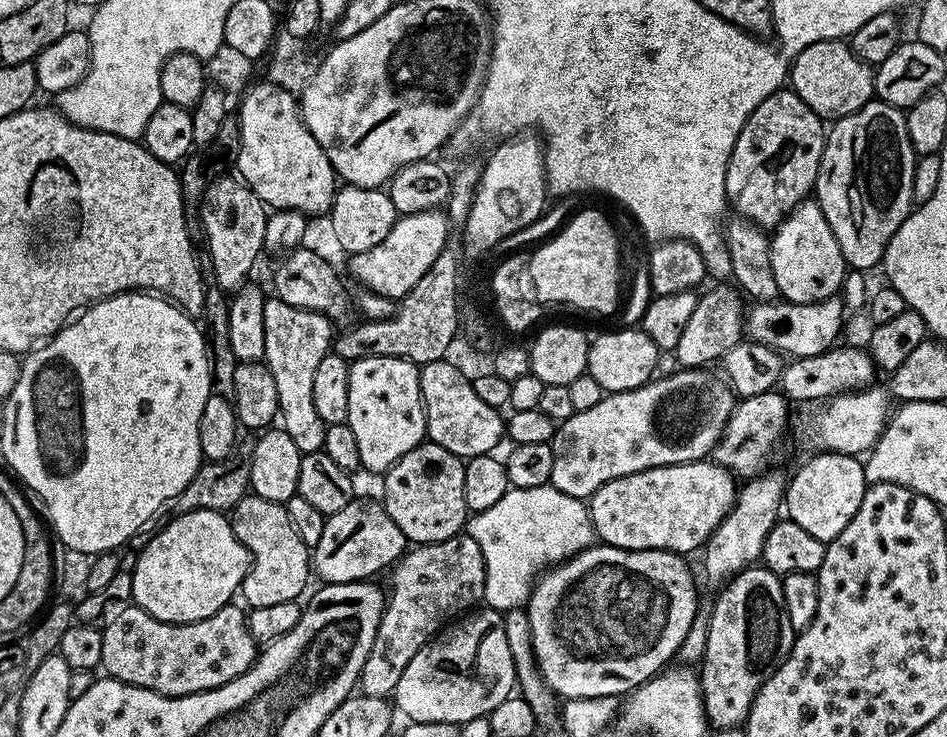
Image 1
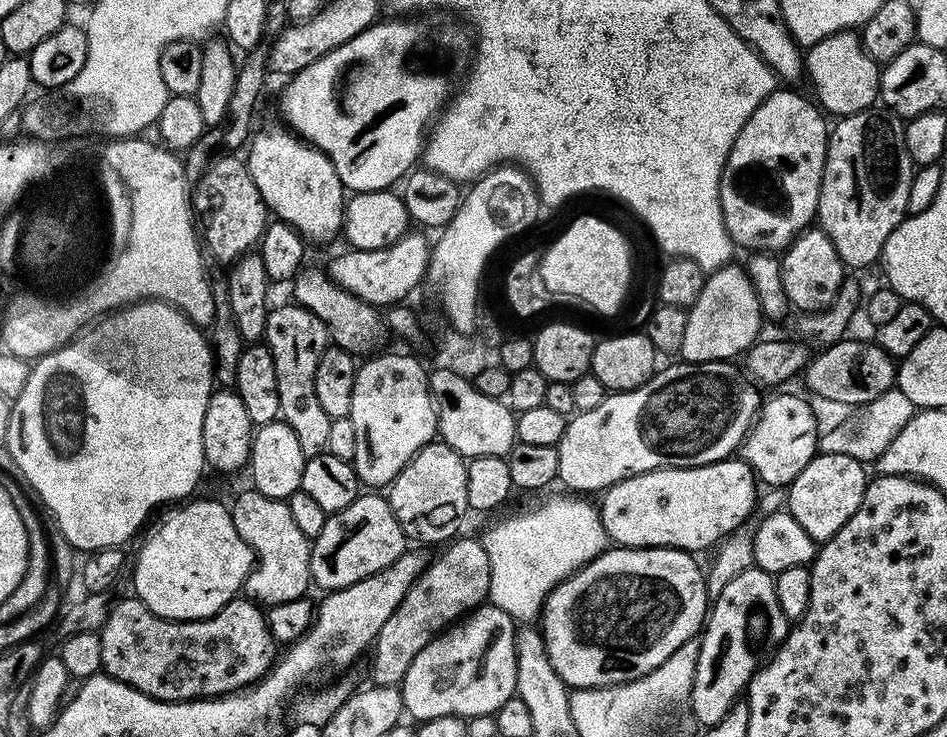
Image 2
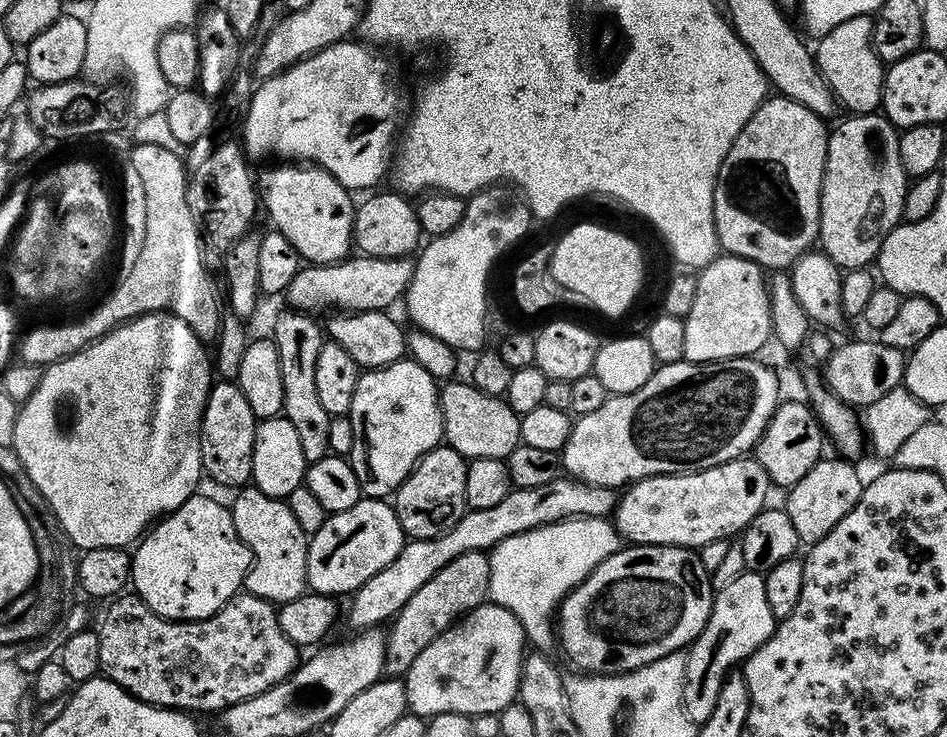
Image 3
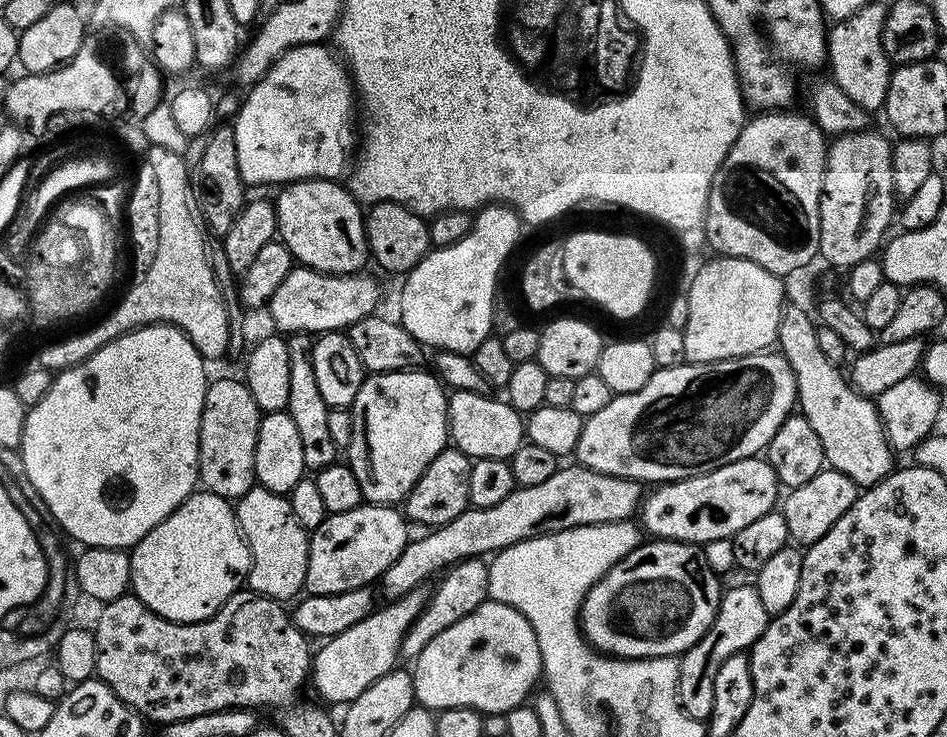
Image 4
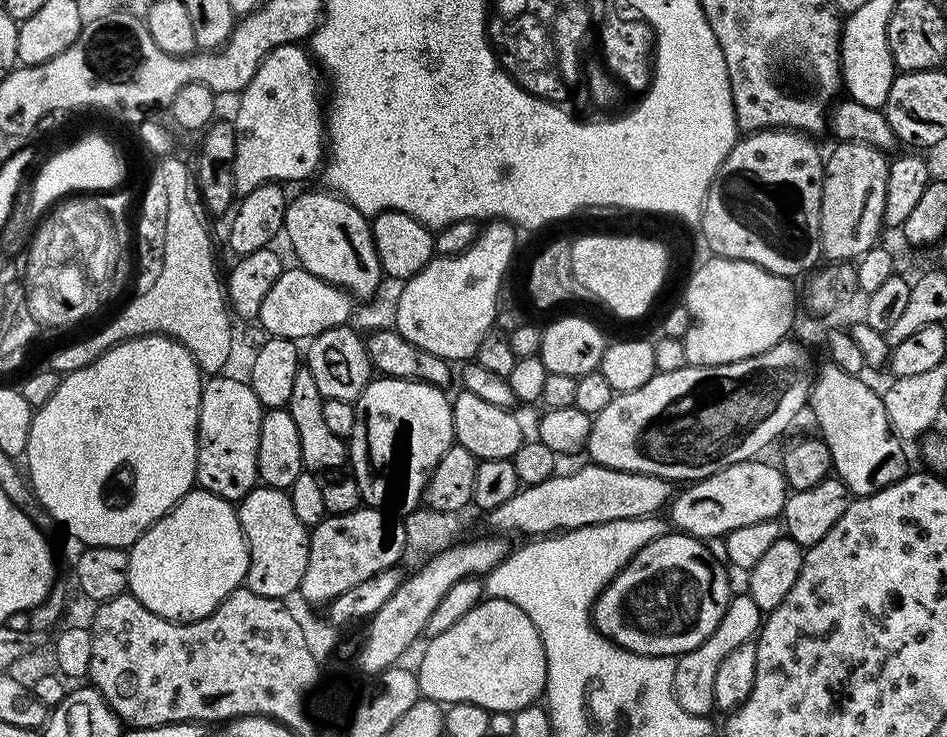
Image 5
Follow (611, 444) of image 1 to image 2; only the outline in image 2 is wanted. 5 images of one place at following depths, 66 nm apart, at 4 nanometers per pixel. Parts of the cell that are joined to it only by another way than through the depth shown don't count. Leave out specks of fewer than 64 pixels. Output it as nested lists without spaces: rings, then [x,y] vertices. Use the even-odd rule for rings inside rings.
[[[711,360],[710,362],[702,362],[701,364],[679,363],[672,364],[669,368],[662,369],[663,367],[661,367],[655,374],[649,376],[647,382],[639,384],[639,386],[632,388],[629,392],[612,392],[594,410],[576,412],[565,423],[562,438],[559,444],[556,445],[556,449],[558,450],[558,480],[561,485],[564,483],[566,487],[573,488],[576,491],[573,493],[576,494],[588,494],[584,492],[596,492],[595,494],[600,494],[603,493],[605,488],[614,486],[626,478],[637,476],[643,472],[658,470],[659,468],[706,466],[719,460],[729,459],[739,449],[740,445],[744,442],[745,436],[748,435],[748,432],[752,428],[752,421],[756,419],[756,414],[760,411],[762,403],[762,395],[760,396],[761,389],[737,365],[736,369],[734,366],[735,363],[732,360]]]

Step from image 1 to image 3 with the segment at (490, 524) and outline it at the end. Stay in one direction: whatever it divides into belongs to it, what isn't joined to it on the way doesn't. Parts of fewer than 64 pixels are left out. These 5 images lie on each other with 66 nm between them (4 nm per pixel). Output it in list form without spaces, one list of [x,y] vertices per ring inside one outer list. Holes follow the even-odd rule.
[[[573,516],[570,520],[559,520],[541,528],[522,534],[514,534],[491,549],[490,586],[488,594],[491,603],[509,608],[518,618],[527,643],[536,650],[548,650],[554,644],[554,617],[565,596],[577,588],[596,567],[610,558],[622,547],[622,537],[611,519],[602,516]]]

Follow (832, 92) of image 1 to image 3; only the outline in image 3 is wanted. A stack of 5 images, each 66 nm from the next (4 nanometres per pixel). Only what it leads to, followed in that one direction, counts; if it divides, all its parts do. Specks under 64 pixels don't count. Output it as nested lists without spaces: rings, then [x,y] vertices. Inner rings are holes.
[[[871,15],[848,18],[841,25],[835,25],[832,30],[819,37],[817,48],[814,48],[816,65],[826,78],[830,90],[837,101],[844,104],[852,114],[863,114],[877,111],[881,107],[880,99],[884,93],[884,73],[886,65],[878,58],[872,45]]]

